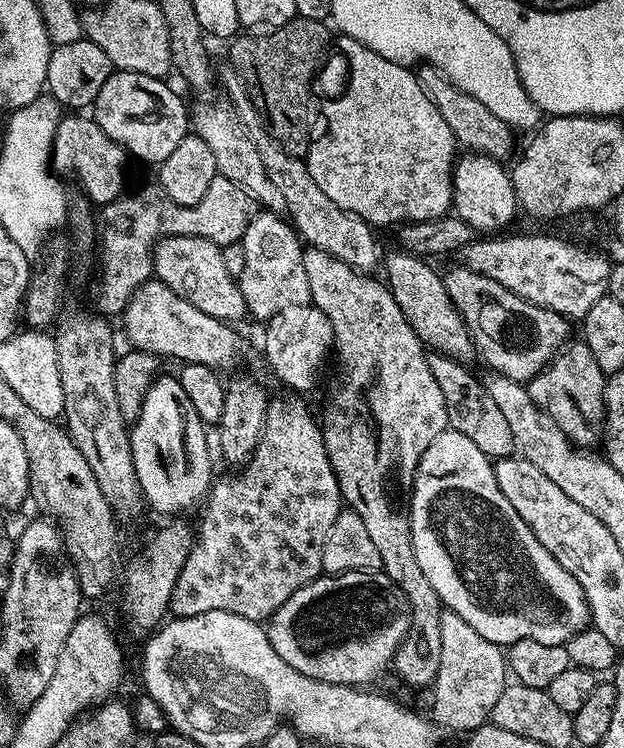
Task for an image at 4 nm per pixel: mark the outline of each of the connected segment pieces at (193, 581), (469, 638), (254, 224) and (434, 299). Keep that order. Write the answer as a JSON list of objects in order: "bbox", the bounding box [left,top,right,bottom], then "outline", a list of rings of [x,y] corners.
[{"bbox":[170,399,342,622],"outline":[[[273,399],[268,406],[268,413],[265,418],[264,432],[260,436],[259,442],[252,456],[249,457],[247,463],[239,469],[237,476],[224,476],[212,484],[210,491],[206,496],[208,505],[204,508],[204,517],[200,520],[200,532],[195,533],[194,543],[190,554],[186,558],[184,568],[180,572],[178,582],[172,591],[172,602],[170,612],[173,617],[181,616],[197,616],[198,614],[206,614],[214,610],[222,610],[230,614],[238,614],[247,620],[264,622],[271,617],[290,598],[290,594],[294,594],[294,590],[309,584],[317,576],[321,575],[322,554],[324,553],[324,543],[330,534],[330,526],[334,526],[334,518],[338,518],[338,514],[342,510],[342,489],[340,480],[336,476],[335,470],[328,457],[327,450],[324,449],[324,433],[321,425],[314,417],[308,413],[308,408],[300,400],[276,400]]]},{"bbox":[432,611,508,732],"outline":[[[443,611],[438,635],[442,638],[439,668],[432,683],[433,721],[439,727],[462,732],[474,731],[487,723],[492,708],[508,685],[508,664],[503,649],[480,634],[456,612]]]},{"bbox":[238,211,312,322],"outline":[[[257,211],[256,219],[250,222],[250,226],[246,226],[242,241],[244,269],[238,272],[238,283],[249,313],[253,317],[256,315],[261,322],[271,320],[274,314],[290,306],[309,303],[312,294],[301,253],[288,249],[289,221],[280,219],[284,218],[275,212]]]},{"bbox":[382,250,478,362],"outline":[[[395,250],[383,257],[382,272],[388,275],[386,287],[392,297],[398,302],[406,322],[416,332],[421,344],[427,346],[433,353],[448,356],[451,360],[469,362],[477,359],[478,348],[472,339],[464,318],[455,301],[448,293],[448,285],[443,275],[439,276],[431,268],[427,259],[413,255],[411,252]]]}]

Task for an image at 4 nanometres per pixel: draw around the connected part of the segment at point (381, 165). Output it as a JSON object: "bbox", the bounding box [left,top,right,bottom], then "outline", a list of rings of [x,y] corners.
{"bbox":[306,35,458,226],"outline":[[[341,35],[339,39],[340,48],[348,59],[348,85],[328,108],[328,129],[308,145],[306,163],[314,182],[322,186],[322,194],[326,194],[330,202],[361,216],[373,226],[400,226],[405,222],[449,215],[454,204],[452,176],[458,145],[446,118],[442,118],[438,106],[420,85],[419,75],[411,67],[390,62],[349,36]]]}

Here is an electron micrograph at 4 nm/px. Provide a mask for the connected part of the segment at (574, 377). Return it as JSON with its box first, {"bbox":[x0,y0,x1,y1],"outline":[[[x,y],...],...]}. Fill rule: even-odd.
{"bbox":[526,342,606,446],"outline":[[[572,342],[548,367],[527,381],[526,387],[528,397],[566,433],[569,440],[578,446],[592,446],[596,439],[601,439],[600,422],[605,419],[605,379],[606,374],[594,358],[594,350],[590,350],[590,346],[582,342]]]}

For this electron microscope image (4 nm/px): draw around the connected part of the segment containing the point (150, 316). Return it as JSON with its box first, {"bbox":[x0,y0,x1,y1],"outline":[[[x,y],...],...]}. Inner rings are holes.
{"bbox":[122,279,244,370],"outline":[[[151,279],[132,295],[124,307],[122,321],[124,332],[133,349],[142,352],[154,352],[157,357],[173,356],[176,360],[185,360],[188,364],[201,364],[204,370],[236,368],[240,364],[240,355],[244,344],[231,323],[214,318],[186,298],[182,298],[170,286],[158,279]]]}

